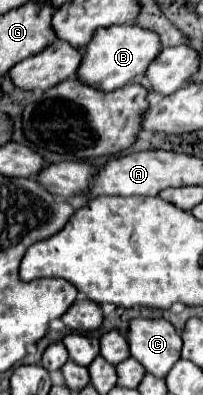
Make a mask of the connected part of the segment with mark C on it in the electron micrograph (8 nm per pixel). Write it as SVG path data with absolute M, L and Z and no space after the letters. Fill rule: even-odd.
M163 318L131 320L127 340L131 356L157 378L165 378L181 356L181 336L173 328L173 324Z

